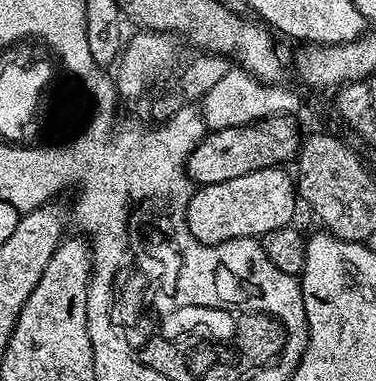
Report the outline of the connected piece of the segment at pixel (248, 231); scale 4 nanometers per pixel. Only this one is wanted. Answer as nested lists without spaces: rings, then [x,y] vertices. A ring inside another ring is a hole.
[[[286,168],[258,169],[238,179],[225,179],[225,183],[198,186],[189,199],[187,226],[209,247],[242,237],[260,239],[269,231],[290,226],[295,221],[295,205],[297,186]]]

